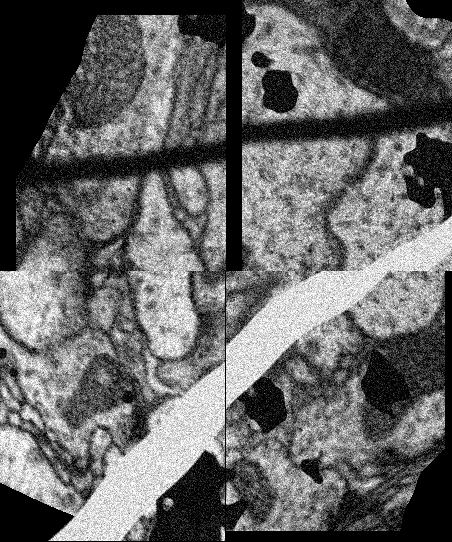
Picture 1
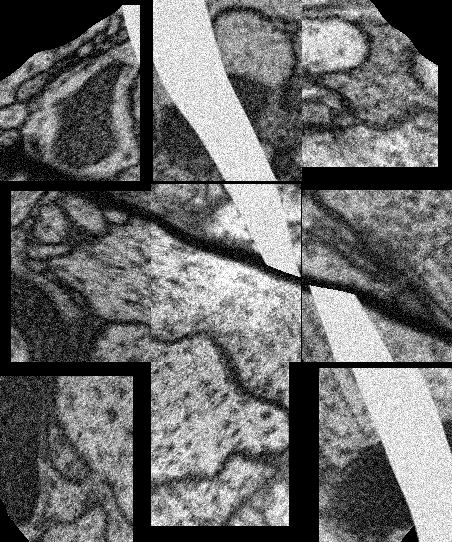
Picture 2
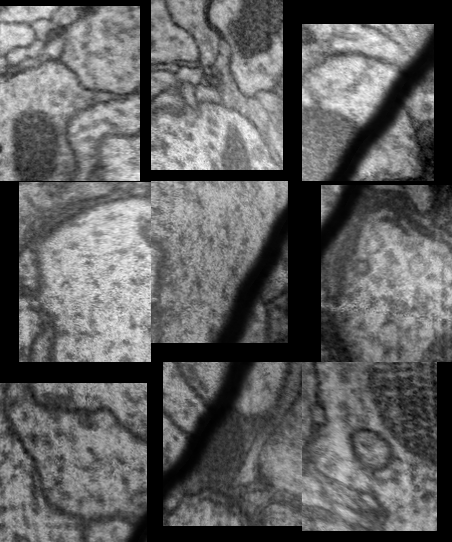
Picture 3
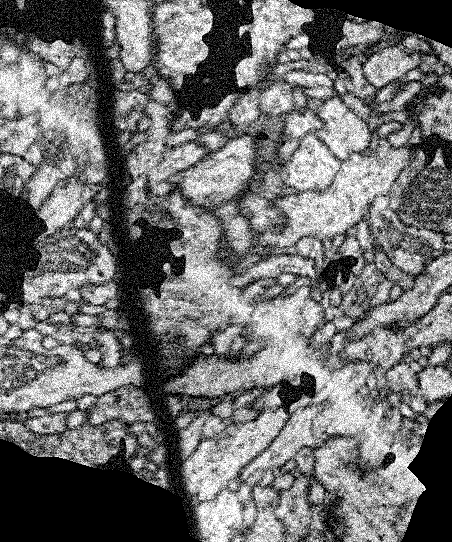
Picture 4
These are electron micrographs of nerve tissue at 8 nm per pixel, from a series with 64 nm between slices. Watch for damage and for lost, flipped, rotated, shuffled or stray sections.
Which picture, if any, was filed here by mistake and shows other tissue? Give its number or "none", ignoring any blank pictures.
4

